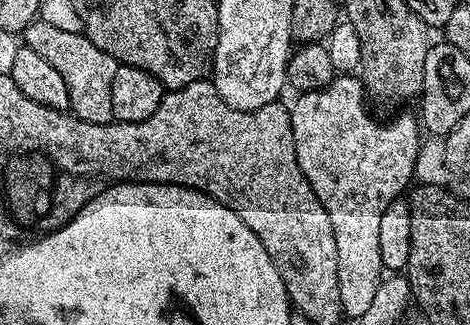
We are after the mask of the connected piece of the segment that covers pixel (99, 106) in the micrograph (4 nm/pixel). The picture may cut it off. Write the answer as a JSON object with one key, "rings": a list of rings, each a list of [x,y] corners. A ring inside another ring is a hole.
{"rings":[[[39,19],[26,26],[22,40],[27,49],[38,51],[38,55],[42,55],[46,63],[52,64],[58,70],[58,75],[62,75],[62,80],[66,82],[68,103],[75,117],[86,123],[99,125],[106,125],[113,120],[110,86],[114,84],[114,71],[118,64],[113,57],[94,47],[94,43],[90,43],[90,39],[83,32],[70,34],[67,31],[58,31]]]}

